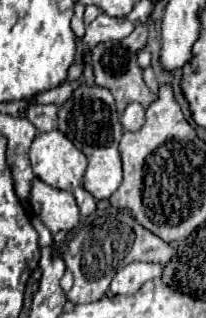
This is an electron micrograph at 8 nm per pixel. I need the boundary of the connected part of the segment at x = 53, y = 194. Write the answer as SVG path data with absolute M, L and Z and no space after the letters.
M33 178L29 202L35 216L39 216L41 222L53 234L57 234L59 230L71 232L79 224L77 202L73 200L73 194L67 190L53 188L43 180Z

